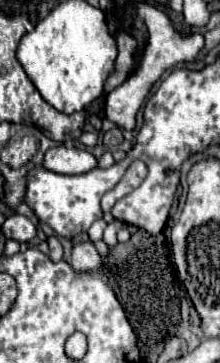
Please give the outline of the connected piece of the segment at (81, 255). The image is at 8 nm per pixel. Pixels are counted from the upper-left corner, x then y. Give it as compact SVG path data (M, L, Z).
M84 241L72 247L72 261L70 265L76 271L98 271L102 267L102 257L98 255L92 241Z

